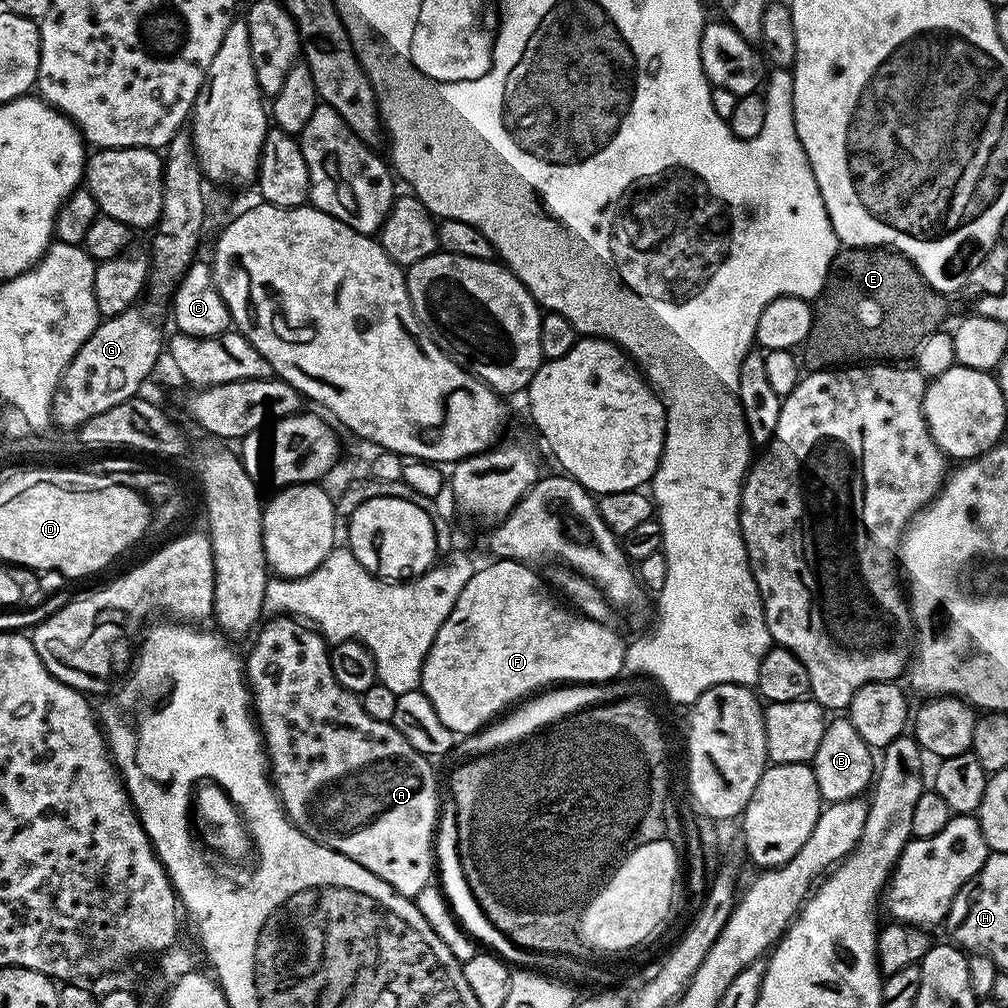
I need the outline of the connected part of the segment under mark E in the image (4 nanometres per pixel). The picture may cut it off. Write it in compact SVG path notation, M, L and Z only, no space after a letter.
M841 247L832 260L824 289L814 300L810 334L802 345L803 363L812 370L835 370L865 362L903 361L903 356L911 357L932 332L941 331L943 324L940 323L948 316L948 300L949 297L934 290L911 260L900 252L891 248Z

